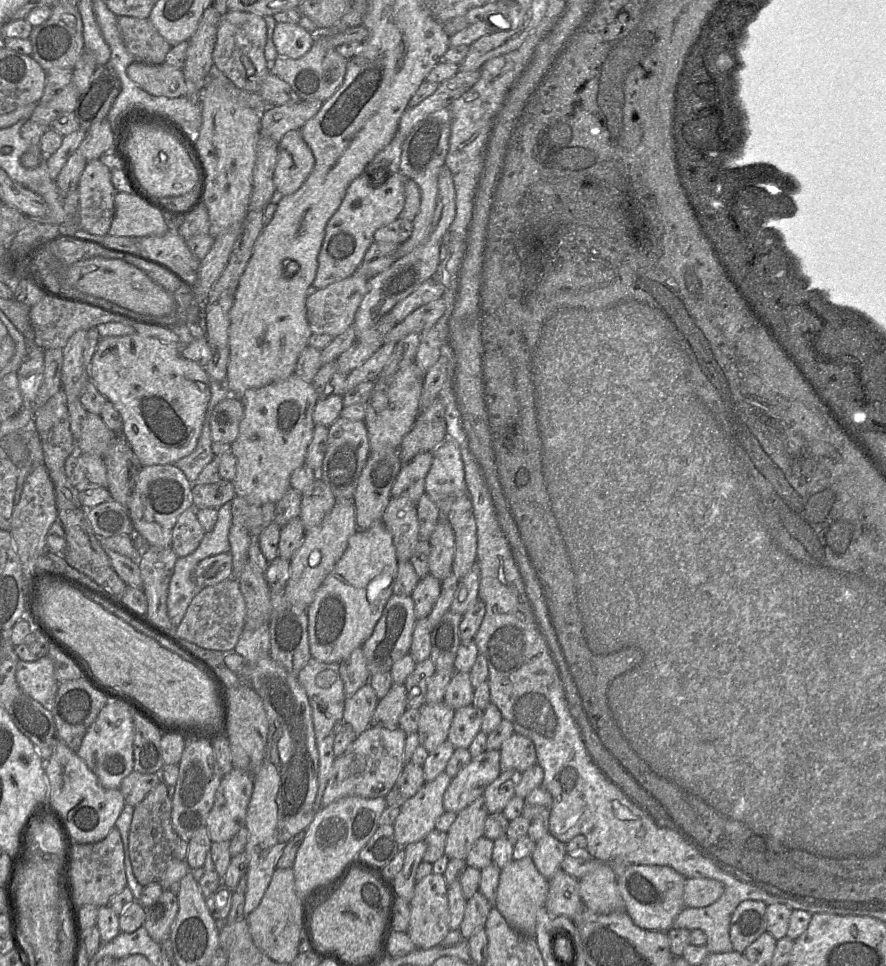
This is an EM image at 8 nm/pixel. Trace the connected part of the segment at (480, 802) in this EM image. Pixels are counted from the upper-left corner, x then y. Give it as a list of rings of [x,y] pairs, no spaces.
[[[484,796],[457,813],[447,831],[445,855],[449,859],[465,860],[479,838],[484,836],[485,821],[489,812]]]

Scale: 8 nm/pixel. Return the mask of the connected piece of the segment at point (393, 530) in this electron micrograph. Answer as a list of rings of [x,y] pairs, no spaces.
[[[391,497],[382,522],[392,535],[398,562],[408,562],[420,540],[416,504],[407,498]]]

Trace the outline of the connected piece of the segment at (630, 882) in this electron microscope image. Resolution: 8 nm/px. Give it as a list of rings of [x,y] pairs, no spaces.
[[[628,865],[625,869],[615,869],[617,885],[624,899],[626,912],[633,922],[644,929],[668,932],[673,927],[677,915],[685,908],[684,888],[686,878],[668,866]]]

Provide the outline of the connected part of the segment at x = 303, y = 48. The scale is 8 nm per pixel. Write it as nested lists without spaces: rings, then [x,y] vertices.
[[[276,23],[273,42],[280,57],[297,59],[306,54],[315,40],[314,34],[298,23]]]

